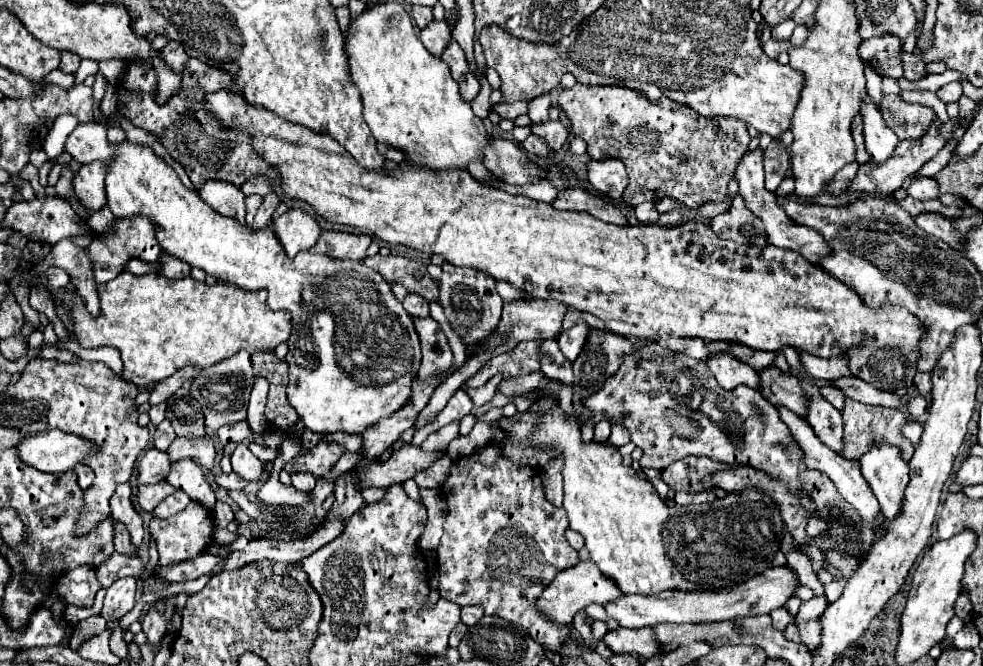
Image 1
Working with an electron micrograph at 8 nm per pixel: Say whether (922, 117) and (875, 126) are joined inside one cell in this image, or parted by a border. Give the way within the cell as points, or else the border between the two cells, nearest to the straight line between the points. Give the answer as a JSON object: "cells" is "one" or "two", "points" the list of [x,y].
{"cells":"two","points":[[880,108],[885,123],[895,132],[895,135],[898,135],[900,137],[900,140]]}

